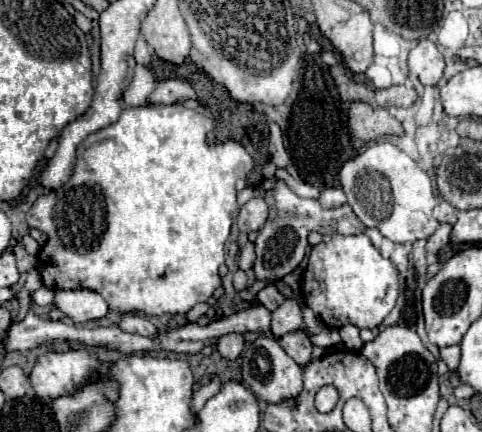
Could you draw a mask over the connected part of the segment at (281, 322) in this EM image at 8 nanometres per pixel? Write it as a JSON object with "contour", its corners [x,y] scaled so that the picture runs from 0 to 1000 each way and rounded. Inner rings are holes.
{"contour":[[[589,694],[568,722],[564,722],[564,773],[568,782],[581,782],[606,764],[622,764],[627,731],[622,731],[622,708],[614,694]]]}

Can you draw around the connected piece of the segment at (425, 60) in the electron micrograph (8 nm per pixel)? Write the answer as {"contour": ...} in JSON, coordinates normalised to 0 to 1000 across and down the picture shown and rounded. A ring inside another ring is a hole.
{"contour":[[[871,93],[851,116],[846,157],[880,199],[905,199],[921,167],[921,130],[896,93]]]}

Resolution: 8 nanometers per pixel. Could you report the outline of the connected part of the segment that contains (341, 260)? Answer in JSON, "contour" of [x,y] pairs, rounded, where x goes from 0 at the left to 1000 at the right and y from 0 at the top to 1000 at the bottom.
{"contour":[[[672,542],[668,560],[647,569],[639,616],[627,634],[627,676],[635,704],[685,759],[734,750],[743,759],[780,759],[809,727],[826,690],[826,625],[793,597],[759,542],[710,546]]]}

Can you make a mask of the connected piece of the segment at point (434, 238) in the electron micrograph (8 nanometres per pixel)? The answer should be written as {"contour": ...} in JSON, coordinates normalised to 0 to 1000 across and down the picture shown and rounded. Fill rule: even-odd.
{"contour":[[[913,519],[909,532],[888,551],[888,565],[884,565],[884,579],[905,588],[909,579],[917,579],[929,560],[934,560],[934,532],[938,523],[934,519]]]}

